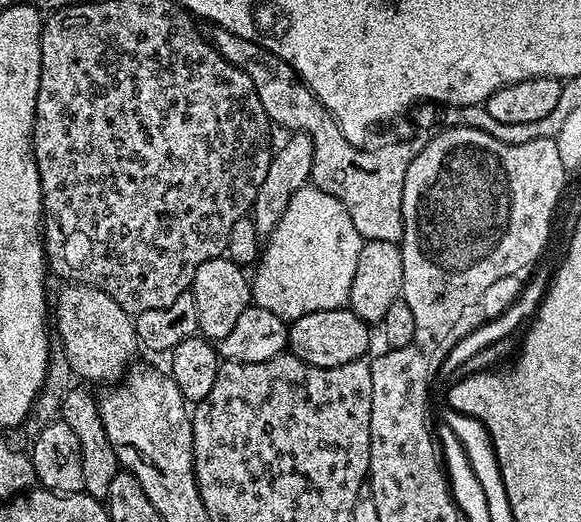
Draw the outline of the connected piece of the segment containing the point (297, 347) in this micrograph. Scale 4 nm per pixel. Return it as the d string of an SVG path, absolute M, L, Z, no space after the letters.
M344 306L337 310L317 310L317 314L305 314L290 321L287 330L287 347L290 355L318 368L345 366L354 360L364 359L371 344L371 332L367 321Z

